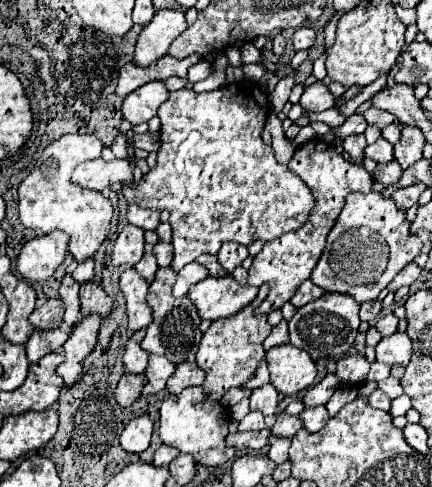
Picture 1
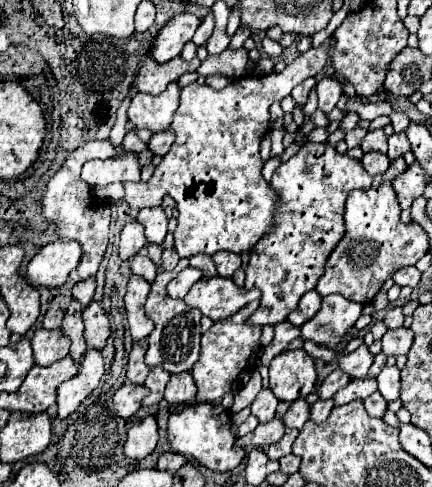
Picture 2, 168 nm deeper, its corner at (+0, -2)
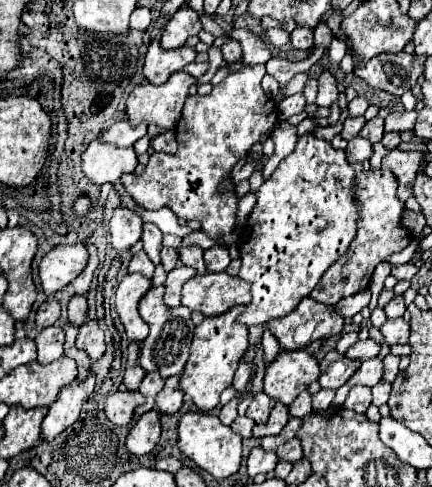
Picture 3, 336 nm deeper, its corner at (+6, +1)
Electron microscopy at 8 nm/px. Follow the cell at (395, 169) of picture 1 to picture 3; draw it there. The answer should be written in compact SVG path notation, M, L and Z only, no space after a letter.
M354 137L348 141L348 147L346 147L346 159L350 163L362 163L366 159L370 159L372 155L372 143L366 141L364 137Z

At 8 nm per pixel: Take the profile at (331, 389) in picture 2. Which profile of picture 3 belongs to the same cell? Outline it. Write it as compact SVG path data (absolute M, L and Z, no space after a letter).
M338 351L326 353L326 357L320 361L320 379L318 383L326 389L338 389L342 387L356 371L360 369L360 361L352 361L346 355L340 355Z

